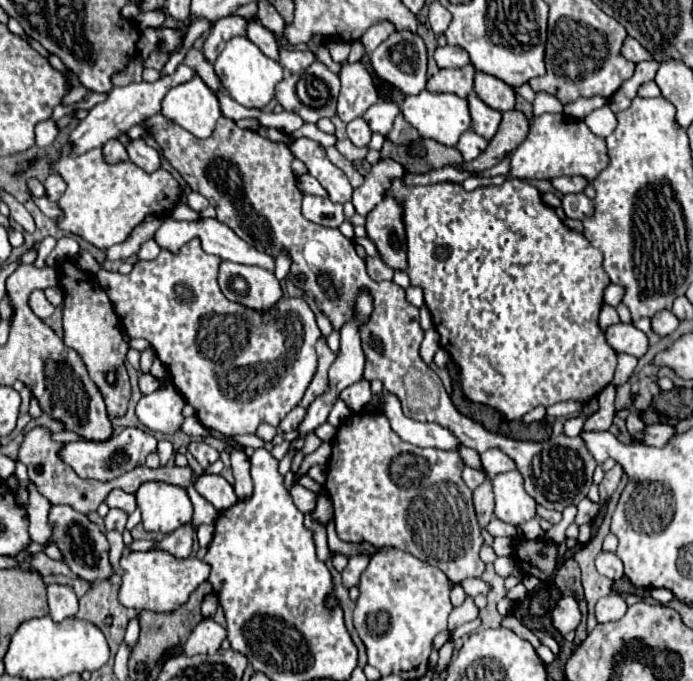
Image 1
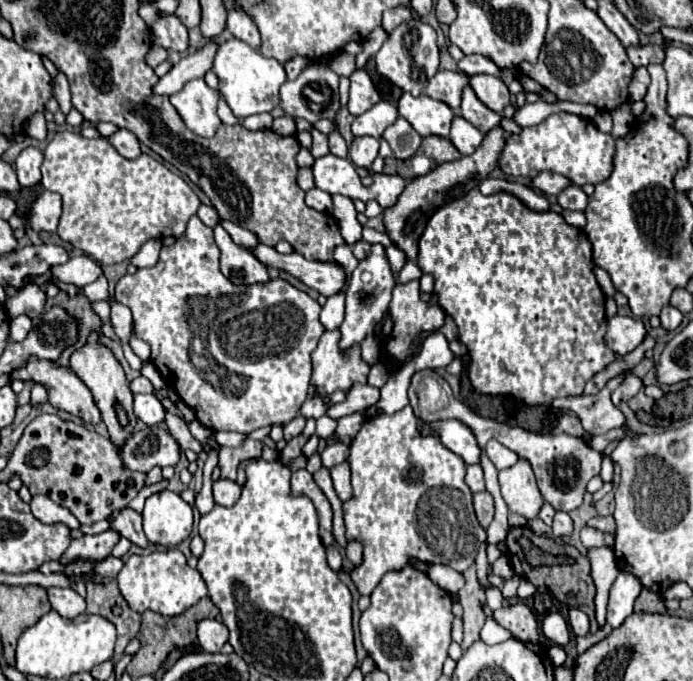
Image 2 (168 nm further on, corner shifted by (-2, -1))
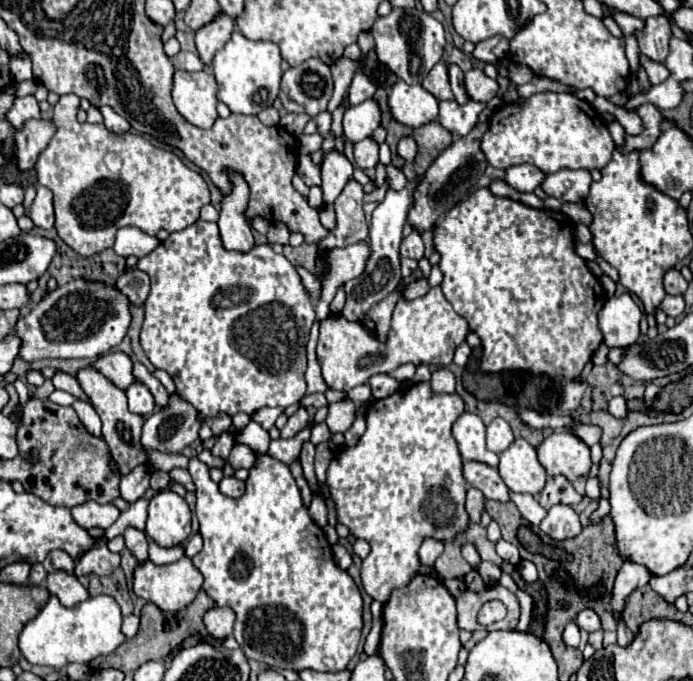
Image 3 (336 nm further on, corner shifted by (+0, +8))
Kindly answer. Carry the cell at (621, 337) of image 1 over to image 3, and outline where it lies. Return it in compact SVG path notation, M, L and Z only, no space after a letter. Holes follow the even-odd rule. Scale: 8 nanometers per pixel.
M627 292L609 298L599 312L599 328L603 332L603 342L607 346L619 346L619 348L635 344L641 334L639 320L641 320L641 308Z

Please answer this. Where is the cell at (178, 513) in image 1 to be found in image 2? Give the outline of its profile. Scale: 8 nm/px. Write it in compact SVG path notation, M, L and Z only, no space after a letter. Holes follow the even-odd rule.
M169 489L153 493L145 501L143 531L155 545L173 547L193 529L193 509L181 499L179 493Z

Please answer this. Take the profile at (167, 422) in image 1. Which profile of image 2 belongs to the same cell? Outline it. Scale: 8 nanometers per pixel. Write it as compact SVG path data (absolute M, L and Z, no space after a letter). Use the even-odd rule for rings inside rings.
M135 395L135 415L149 427L165 421L165 409L155 395Z

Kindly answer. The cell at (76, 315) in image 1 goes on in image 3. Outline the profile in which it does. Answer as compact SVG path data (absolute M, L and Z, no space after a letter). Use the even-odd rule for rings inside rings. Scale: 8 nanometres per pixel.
M81 368L77 374L77 380L79 380L81 388L85 390L85 394L89 396L89 402L93 404L95 412L99 414L99 418L103 422L103 438L111 450L111 456L119 464L119 472L125 476L135 466L147 464L149 454L141 446L141 428L143 428L145 420L143 420L143 416L129 412L125 392L119 388L113 388L113 384L109 384L109 380L105 380L105 376L101 376L101 372L93 372L93 368Z

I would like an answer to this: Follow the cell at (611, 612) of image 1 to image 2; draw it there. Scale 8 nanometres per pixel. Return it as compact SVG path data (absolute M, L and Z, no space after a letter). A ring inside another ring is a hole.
M623 571L619 573L619 577L611 587L609 605L607 605L607 623L611 627L619 627L625 621L625 617L633 613L633 601L641 593L641 589L643 585L639 583L637 577Z

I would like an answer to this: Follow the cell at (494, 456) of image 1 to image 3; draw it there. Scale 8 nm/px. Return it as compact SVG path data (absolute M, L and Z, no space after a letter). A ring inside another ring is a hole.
M495 418L489 426L487 426L487 448L493 452L503 452L505 448L509 448L509 444L515 440L511 426L503 420L503 418Z

